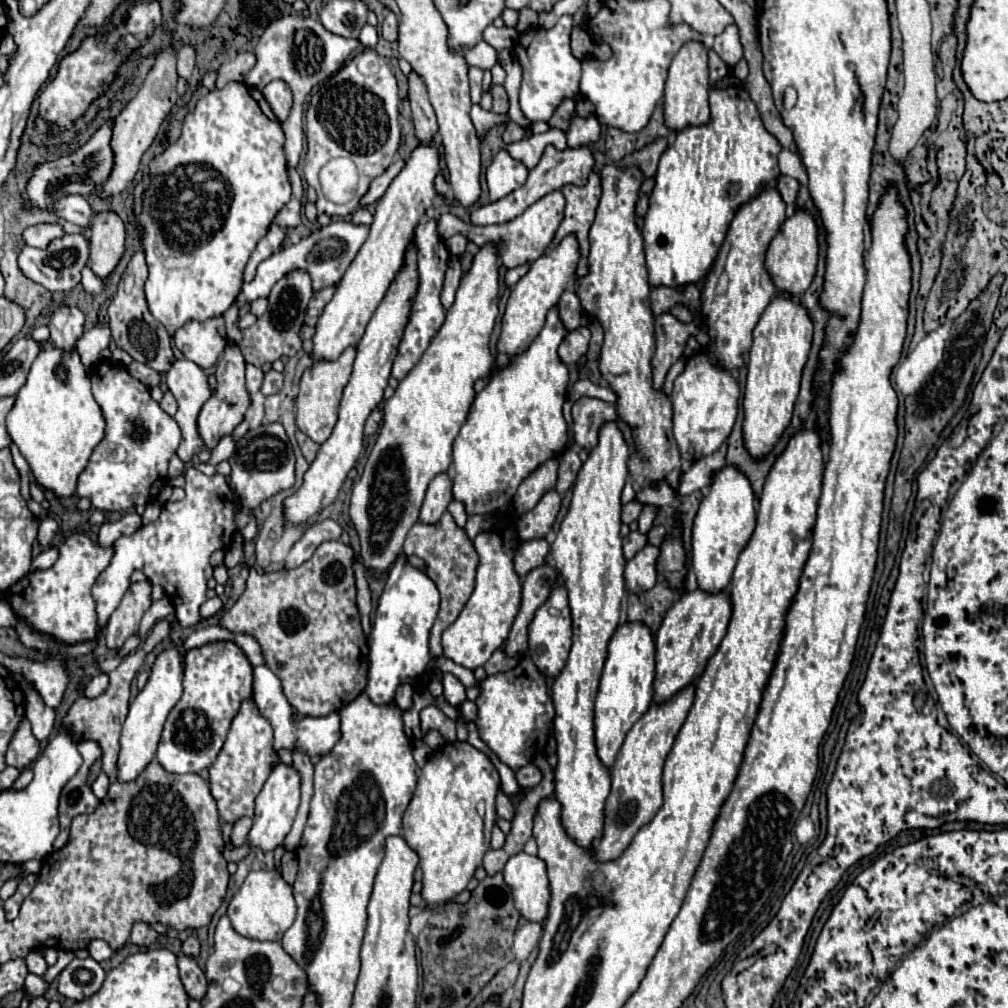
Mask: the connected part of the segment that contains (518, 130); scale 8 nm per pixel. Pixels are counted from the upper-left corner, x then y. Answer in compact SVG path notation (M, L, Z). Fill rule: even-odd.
M510 122L506 132L504 132L504 142L510 144L510 142L516 142L516 140L522 140L526 136L526 130L522 126L518 126L516 122Z

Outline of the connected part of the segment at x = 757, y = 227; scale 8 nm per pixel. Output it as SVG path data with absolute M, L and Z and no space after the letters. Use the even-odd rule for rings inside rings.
M776 188L760 192L754 200L746 202L734 216L730 230L724 238L724 244L718 252L718 258L706 276L706 284L702 290L702 314L708 320L708 332L714 338L710 352L718 358L718 362L728 368L736 370L744 362L740 354L752 346L752 330L758 324L762 312L766 310L768 302L776 294L776 286L772 276L766 270L764 258L766 250L786 220L786 204L780 200L780 192ZM726 272L730 278L726 294L716 294L714 288L718 284L718 276Z

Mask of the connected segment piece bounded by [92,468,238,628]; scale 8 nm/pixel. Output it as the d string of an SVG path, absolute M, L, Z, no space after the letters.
M188 468L184 478L184 500L166 502L156 522L150 522L148 526L138 528L134 534L122 536L114 542L114 558L92 588L100 628L108 622L124 592L130 588L130 576L134 570L142 570L152 584L160 584L166 590L176 608L180 626L196 626L202 620L198 608L206 602L206 584L214 572L210 566L210 556L216 550L224 550L232 544L238 530L238 502L234 502L236 498L228 486L228 478L222 474L206 476L196 468Z

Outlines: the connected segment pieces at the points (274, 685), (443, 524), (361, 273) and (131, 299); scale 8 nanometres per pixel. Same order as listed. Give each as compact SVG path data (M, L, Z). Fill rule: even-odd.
M256 666L254 668L254 698L256 698L256 706L270 720L270 724L274 728L274 748L276 750L280 750L280 748L292 750L294 746L298 746L300 752L304 752L308 756L316 756L316 754L330 752L332 746L340 738L340 716L338 716L338 712L332 712L332 714L322 716L322 718L298 716L282 692L280 680L276 678L276 674L268 666Z
M444 512L442 518L436 522L436 524L422 524L422 522L416 522L410 532L408 532L408 538L404 542L404 552L410 556L410 554L416 554L420 556L422 560L426 560L428 564L428 576L434 580L436 588L440 590L440 596L442 596L442 602L440 602L440 614L432 626L432 632L430 632L430 652L432 652L432 660L426 668L426 674L432 678L432 680L438 680L442 682L442 672L440 668L436 666L436 658L442 656L442 644L440 644L440 636L442 632L456 620L456 616L460 614L460 610L464 608L464 604L468 602L470 598L470 592L474 588L474 574L476 574L476 568L478 568L478 554L474 550L474 544L472 540L466 536L466 532L462 528L456 526L454 518L450 516L450 512ZM466 578L468 578L468 596L466 596Z
M434 144L418 146L410 160L406 162L404 170L392 180L386 194L376 204L374 222L370 226L370 234L362 244L358 256L348 266L346 274L336 286L334 298L326 304L314 334L314 360L334 360L338 358L348 346L356 346L364 334L364 328L382 302L390 282L394 280L396 272L404 264L404 250L414 234L416 224L424 218L426 210L432 206L436 196L434 192L434 176L438 174L438 152Z
M138 250L132 256L132 260L128 262L128 266L126 266L122 278L120 278L116 296L112 298L112 302L108 306L108 316L110 316L108 324L110 324L110 330L112 330L114 342L122 350L126 350L134 360L144 362L152 370L162 374L162 372L170 370L170 366L174 362L174 354L172 354L172 348L170 348L170 334L166 332L166 328L162 324L158 326L158 320L148 310L146 296L144 296L146 278L148 278L148 264L146 264L146 258L144 258L144 250Z

